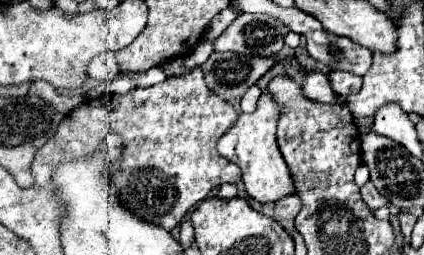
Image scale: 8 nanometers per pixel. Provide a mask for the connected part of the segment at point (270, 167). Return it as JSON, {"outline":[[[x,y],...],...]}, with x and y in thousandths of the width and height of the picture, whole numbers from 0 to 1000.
{"outline":[[[623,361],[608,384],[604,431],[594,447],[566,447],[561,471],[538,502],[538,518],[519,533],[509,573],[519,612],[566,651],[580,753],[608,792],[651,792],[656,776],[693,753],[684,667],[675,659],[675,635],[665,627],[665,604],[651,565],[651,471],[656,471],[656,416],[646,416],[637,369]]]}

